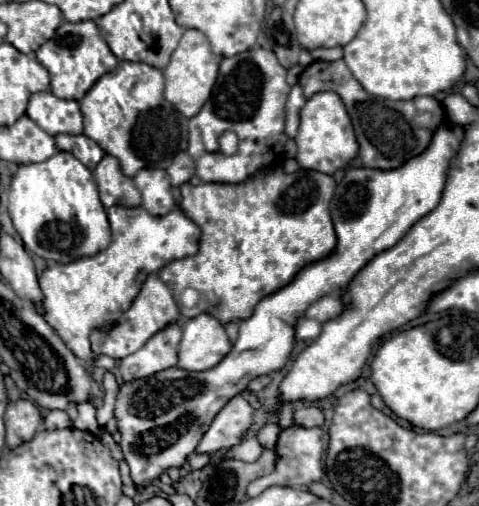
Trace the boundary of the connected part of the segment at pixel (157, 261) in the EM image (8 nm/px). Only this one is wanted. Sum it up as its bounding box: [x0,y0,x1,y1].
[38,205,200,363]

